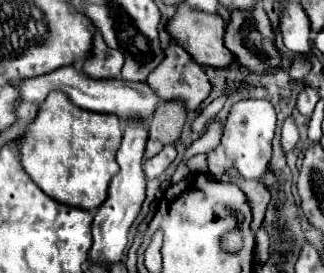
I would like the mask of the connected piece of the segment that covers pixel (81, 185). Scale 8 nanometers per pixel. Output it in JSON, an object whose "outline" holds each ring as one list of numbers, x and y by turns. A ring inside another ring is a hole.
{"outline":[[52,92,40,104,38,116,26,126,24,134,16,138,16,144,24,172,44,194,74,208,96,210,106,198,112,176,118,172,114,156,120,140,122,132,116,116,82,110,64,92]]}

